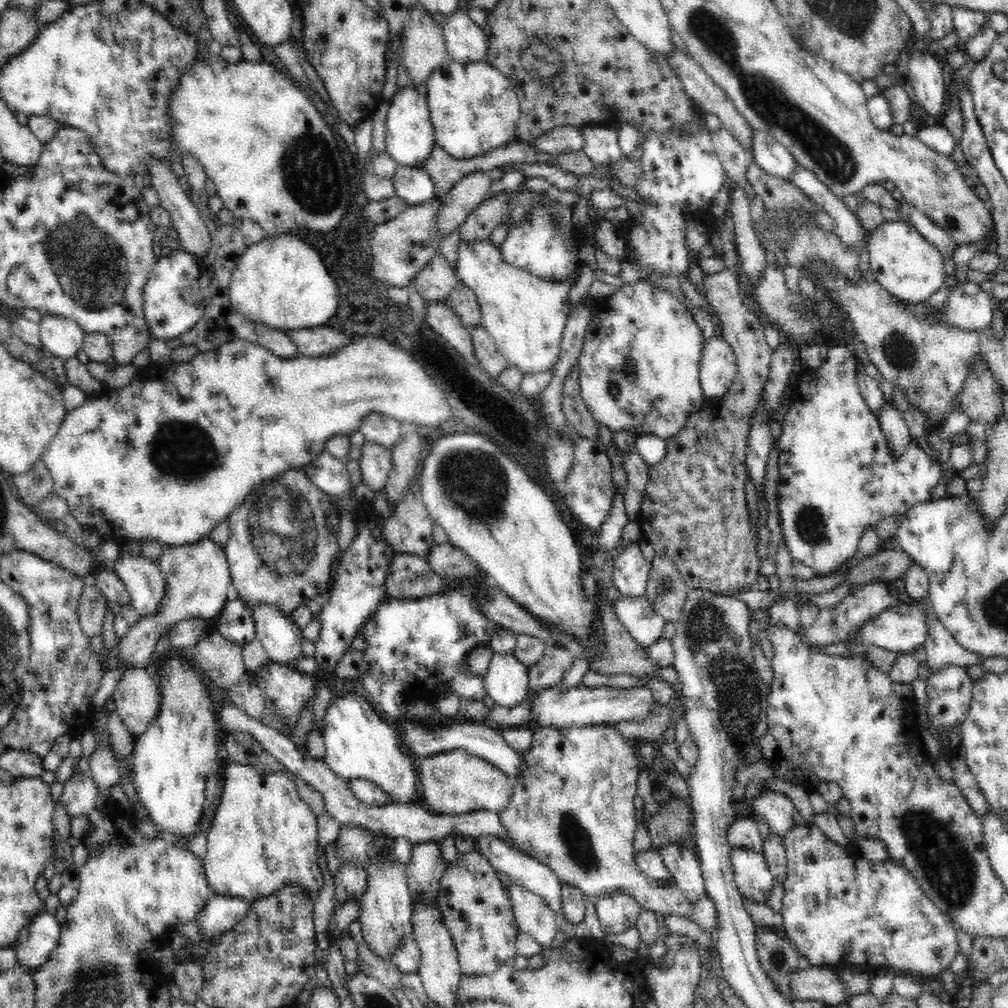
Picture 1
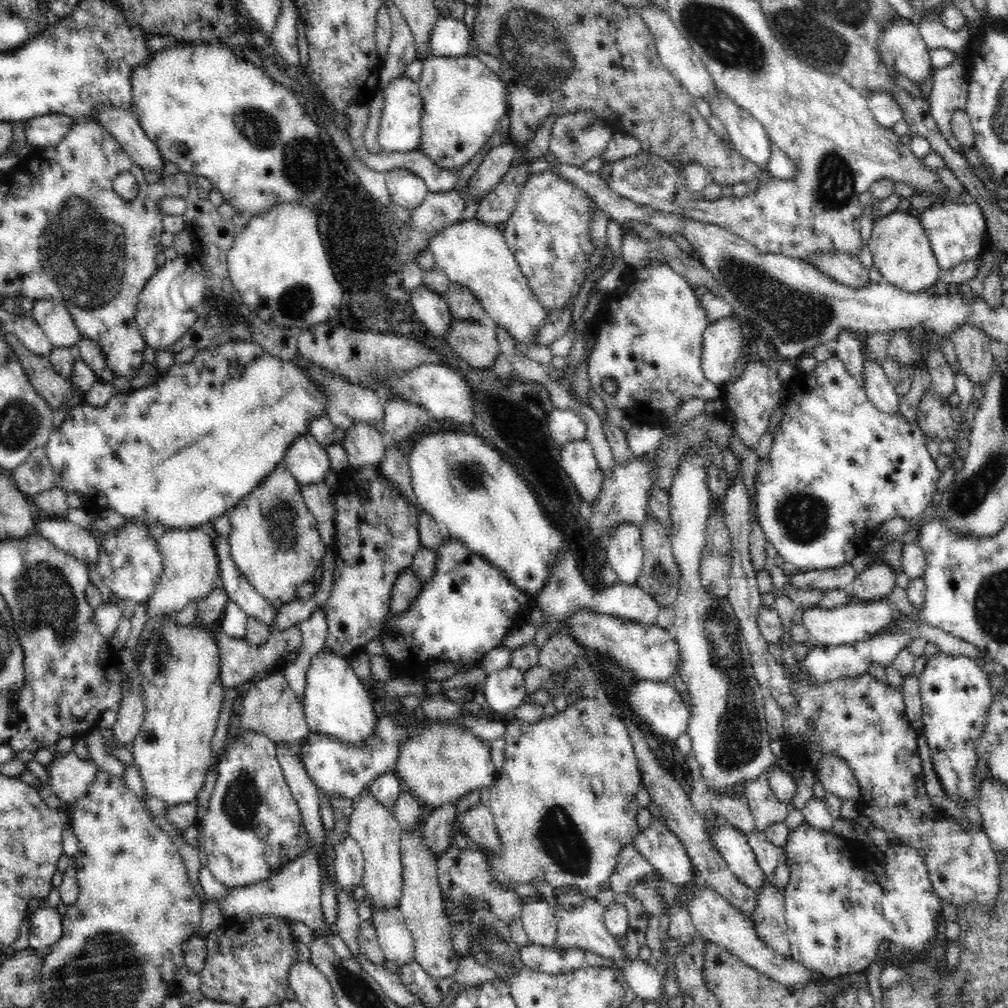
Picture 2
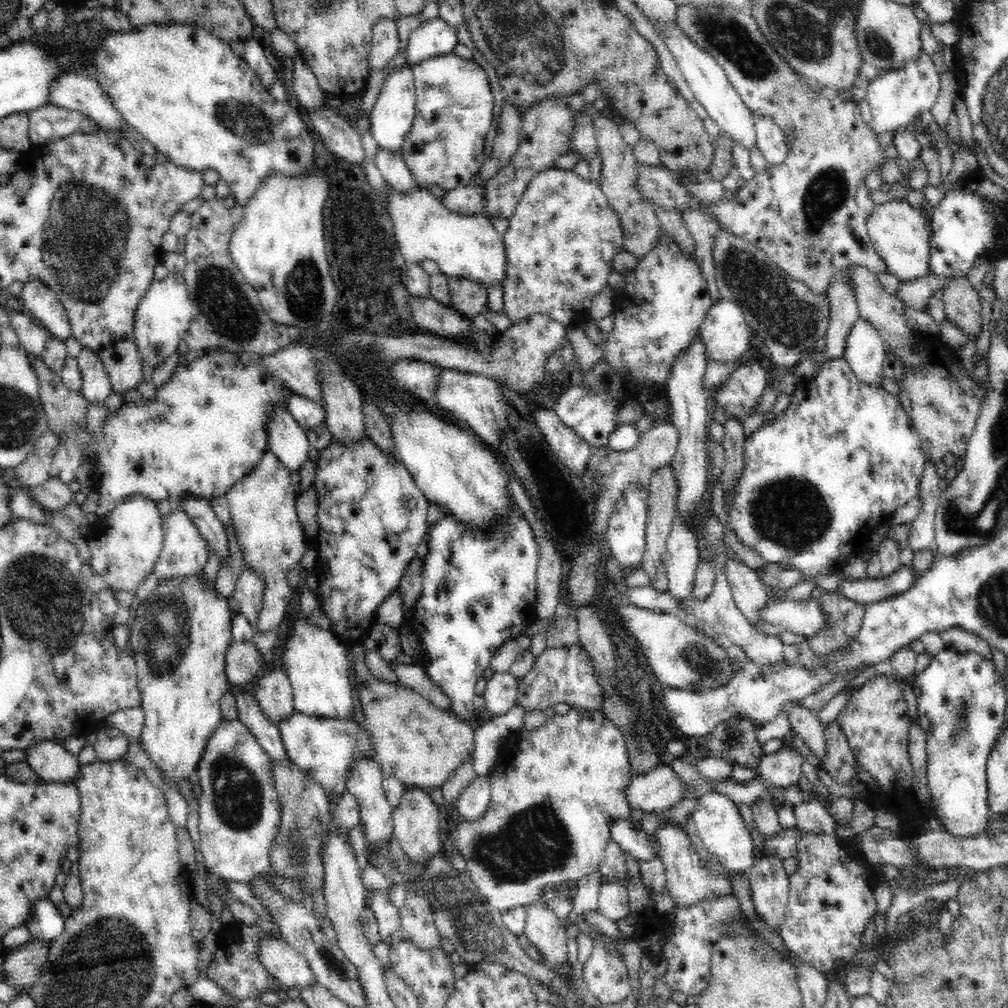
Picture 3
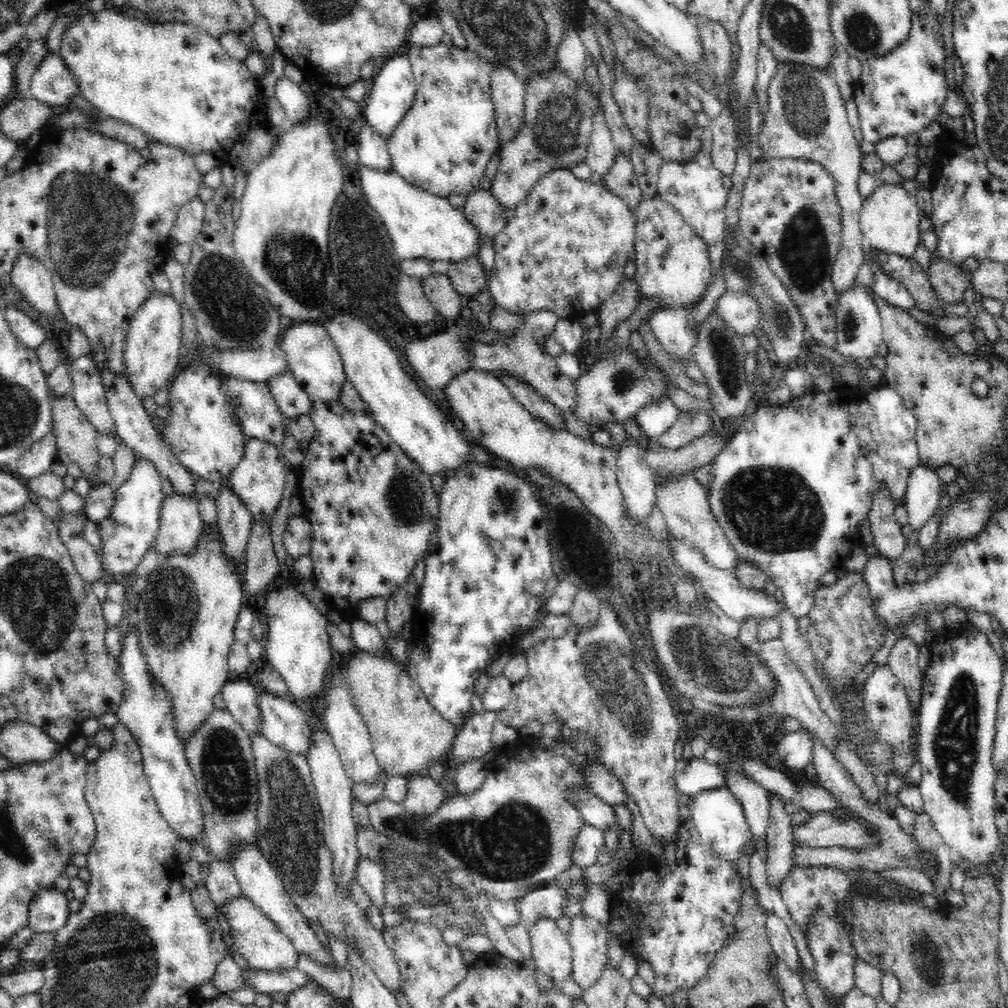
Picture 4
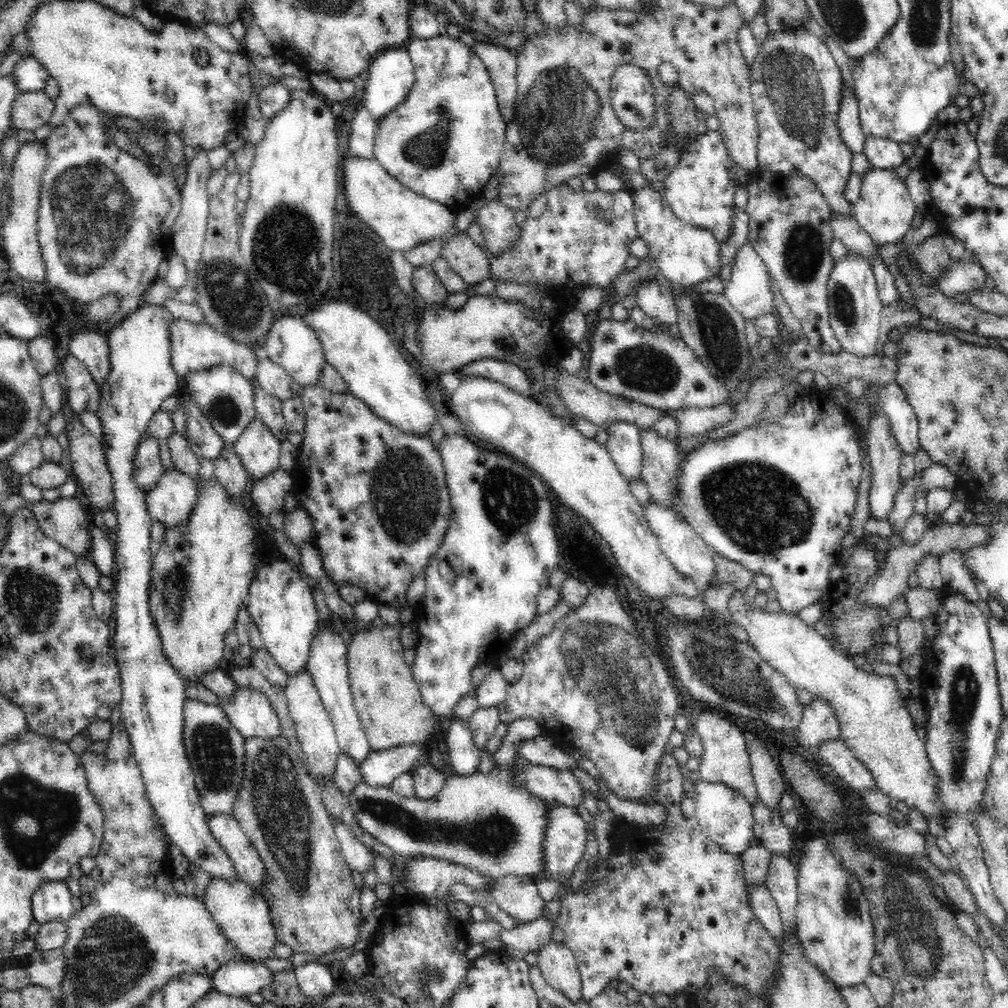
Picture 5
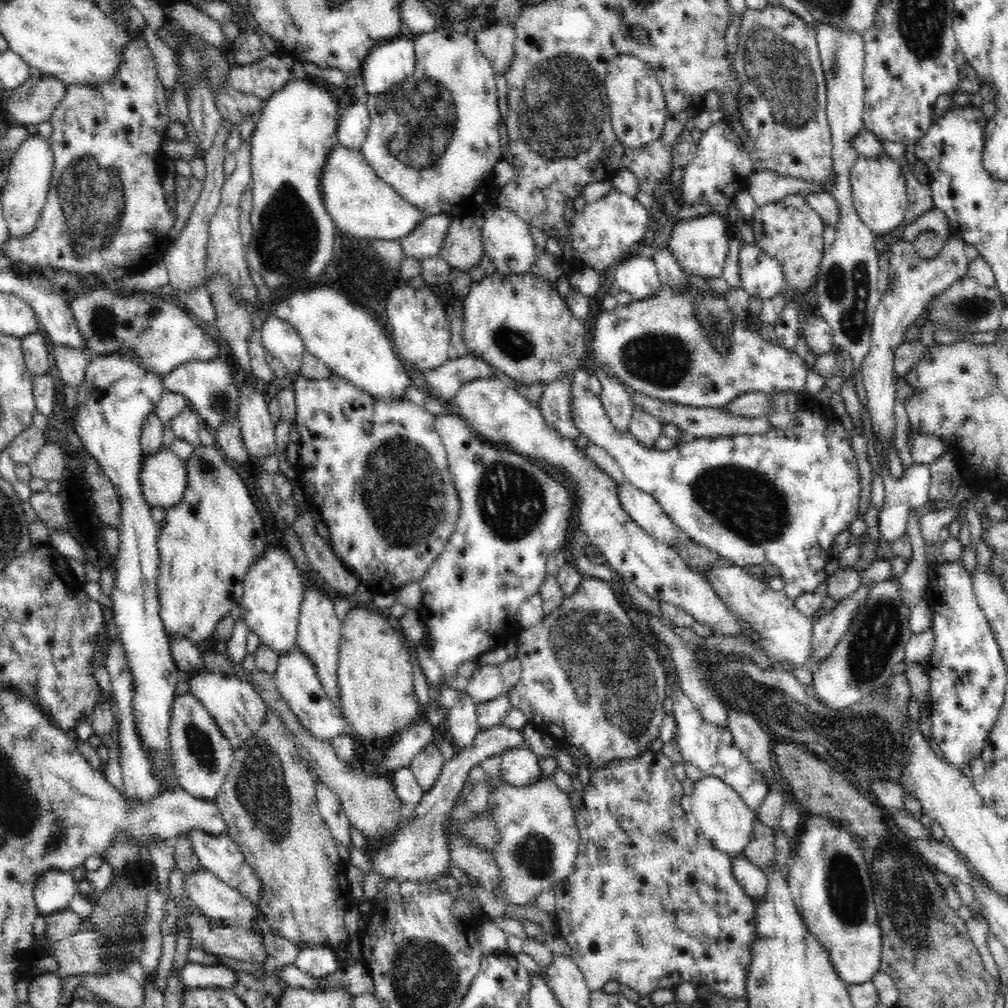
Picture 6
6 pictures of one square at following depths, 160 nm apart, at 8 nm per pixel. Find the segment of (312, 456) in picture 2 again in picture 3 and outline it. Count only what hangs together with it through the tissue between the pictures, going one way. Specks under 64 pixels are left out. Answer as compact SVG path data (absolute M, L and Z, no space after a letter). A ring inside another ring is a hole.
M277 410L268 424L269 445L290 472L299 472L309 460L310 443L306 431L288 410Z

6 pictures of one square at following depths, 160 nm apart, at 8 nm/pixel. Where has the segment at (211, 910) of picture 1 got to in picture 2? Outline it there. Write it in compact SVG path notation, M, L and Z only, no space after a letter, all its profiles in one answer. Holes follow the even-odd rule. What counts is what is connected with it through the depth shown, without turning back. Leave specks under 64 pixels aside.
M308 850L303 856L295 858L290 864L271 876L268 880L229 889L225 899L217 900L222 913L224 914L225 923L243 921L247 917L257 915L275 915L281 918L290 918L304 922L315 930L316 936L325 939L326 944L332 947L332 950L338 956L348 959L352 957L350 949L340 938L334 925L326 923L324 912L321 906L322 894L322 871L320 871L320 853L318 851Z

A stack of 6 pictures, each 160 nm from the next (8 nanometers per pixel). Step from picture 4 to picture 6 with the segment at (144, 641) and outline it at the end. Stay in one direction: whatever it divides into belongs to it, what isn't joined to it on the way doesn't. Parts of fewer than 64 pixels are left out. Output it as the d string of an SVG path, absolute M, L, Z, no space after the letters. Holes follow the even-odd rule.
M215 445L194 448L192 456L185 463L187 488L182 501L166 510L157 540L160 555L156 578L157 600L160 603L159 615L168 637L200 642L214 634L214 626L228 616L232 604L239 604L244 577L266 548L266 528L244 480L236 468L226 462L226 457Z

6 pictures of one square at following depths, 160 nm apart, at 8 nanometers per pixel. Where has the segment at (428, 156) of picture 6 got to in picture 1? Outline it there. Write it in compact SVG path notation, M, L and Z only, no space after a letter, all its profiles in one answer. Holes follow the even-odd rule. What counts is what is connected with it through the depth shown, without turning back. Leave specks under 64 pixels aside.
M446 61L428 75L425 85L427 105L435 129L435 144L453 158L486 157L518 140L519 98L509 78L494 65L486 61Z

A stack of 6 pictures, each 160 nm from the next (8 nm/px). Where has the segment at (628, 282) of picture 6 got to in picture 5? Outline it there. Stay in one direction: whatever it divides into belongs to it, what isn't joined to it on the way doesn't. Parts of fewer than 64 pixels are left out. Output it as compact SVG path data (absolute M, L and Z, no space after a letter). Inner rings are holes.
M656 280L644 282L636 292L636 304L654 322L668 325L668 327L678 328L678 309L676 308L673 296L663 290Z

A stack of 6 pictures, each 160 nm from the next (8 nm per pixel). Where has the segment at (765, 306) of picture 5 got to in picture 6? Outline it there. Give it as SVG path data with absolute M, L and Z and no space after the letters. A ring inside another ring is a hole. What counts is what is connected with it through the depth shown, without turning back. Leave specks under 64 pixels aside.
M744 242L739 250L739 265L740 265L740 284L739 287L748 293L748 297L756 297L759 299L768 300L776 294L783 294L785 290L786 280L781 276L780 265L768 253L762 252L760 247L754 243Z

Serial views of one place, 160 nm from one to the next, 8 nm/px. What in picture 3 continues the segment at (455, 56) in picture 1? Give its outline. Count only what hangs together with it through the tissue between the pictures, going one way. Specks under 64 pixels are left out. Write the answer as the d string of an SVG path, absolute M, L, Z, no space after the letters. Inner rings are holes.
M443 19L425 20L410 33L405 50L407 64L414 65L427 58L452 53L458 43L456 31Z

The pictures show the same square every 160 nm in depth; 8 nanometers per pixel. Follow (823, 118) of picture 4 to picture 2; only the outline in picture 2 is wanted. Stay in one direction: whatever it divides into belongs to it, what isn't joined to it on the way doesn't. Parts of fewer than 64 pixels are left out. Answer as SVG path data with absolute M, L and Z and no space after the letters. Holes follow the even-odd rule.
M844 329L832 345L836 355L863 388L866 385L866 379L864 379L866 363L863 361L862 341L863 337L860 334L850 329Z

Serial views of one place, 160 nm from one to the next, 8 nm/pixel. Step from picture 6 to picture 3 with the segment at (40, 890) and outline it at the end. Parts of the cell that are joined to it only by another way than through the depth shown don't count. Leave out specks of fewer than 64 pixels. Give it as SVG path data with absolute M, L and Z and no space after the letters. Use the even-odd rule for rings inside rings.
M48 896L35 902L25 922L32 939L44 941L48 945L62 934L65 920L57 906Z

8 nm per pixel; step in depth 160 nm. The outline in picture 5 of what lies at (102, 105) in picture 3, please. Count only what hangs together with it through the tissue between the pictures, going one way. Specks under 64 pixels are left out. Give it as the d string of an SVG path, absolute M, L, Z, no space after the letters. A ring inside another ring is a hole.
M24 55L11 70L20 92L36 92L44 90L48 71L32 56Z

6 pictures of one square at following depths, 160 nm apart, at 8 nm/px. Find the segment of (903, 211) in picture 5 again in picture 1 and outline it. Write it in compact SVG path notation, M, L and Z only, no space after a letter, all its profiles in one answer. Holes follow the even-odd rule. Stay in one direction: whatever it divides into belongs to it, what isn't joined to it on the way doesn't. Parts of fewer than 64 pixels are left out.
M896 220L878 226L868 240L869 263L877 281L890 295L900 301L921 304L928 302L942 286L946 273L944 258L915 227Z

